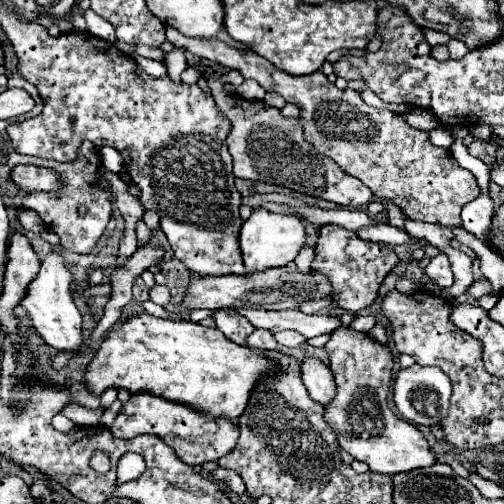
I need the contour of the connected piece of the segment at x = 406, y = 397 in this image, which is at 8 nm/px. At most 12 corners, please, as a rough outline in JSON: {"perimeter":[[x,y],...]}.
{"perimeter":[[414,364],[394,380],[392,400],[408,422],[440,426],[450,384],[440,368]]}

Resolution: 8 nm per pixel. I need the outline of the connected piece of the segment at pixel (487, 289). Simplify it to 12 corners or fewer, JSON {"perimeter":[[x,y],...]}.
{"perimeter":[[476,280],[470,286],[470,294],[482,298],[492,292],[490,282]]}

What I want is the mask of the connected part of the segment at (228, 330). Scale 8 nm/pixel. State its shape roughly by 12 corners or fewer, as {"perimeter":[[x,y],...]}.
{"perimeter":[[234,308],[212,314],[216,328],[232,342],[246,344],[254,326]]}

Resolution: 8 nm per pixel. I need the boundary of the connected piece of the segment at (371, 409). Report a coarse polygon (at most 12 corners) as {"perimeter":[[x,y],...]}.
{"perimeter":[[338,328],[326,342],[336,400],[324,418],[372,472],[436,462],[388,408],[392,354]]}

